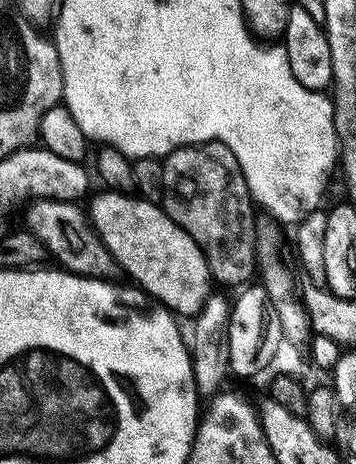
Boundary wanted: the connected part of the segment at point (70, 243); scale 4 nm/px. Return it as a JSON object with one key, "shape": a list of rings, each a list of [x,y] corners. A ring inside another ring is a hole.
{"shape":[[[34,200],[27,205],[27,231],[34,233],[43,242],[45,249],[61,260],[67,271],[78,276],[99,277],[103,268],[113,267],[112,255],[100,241],[100,235],[92,227],[89,217],[80,209],[81,205],[66,200]]]}

